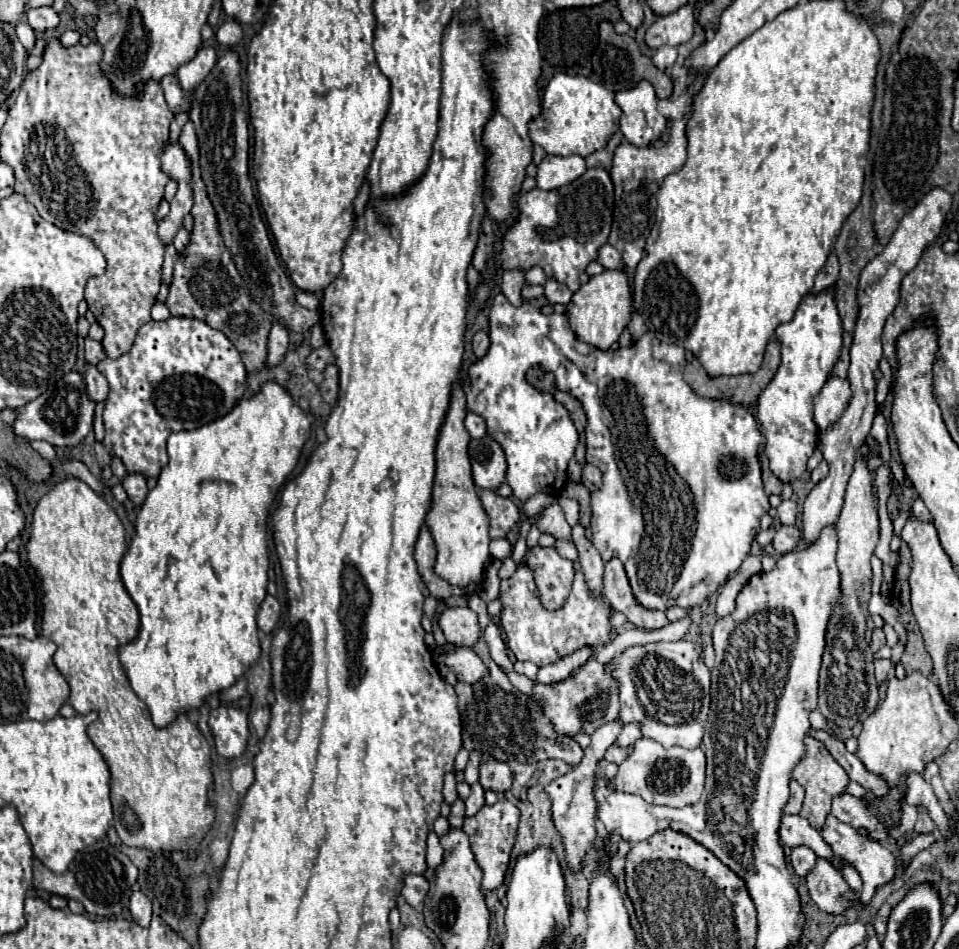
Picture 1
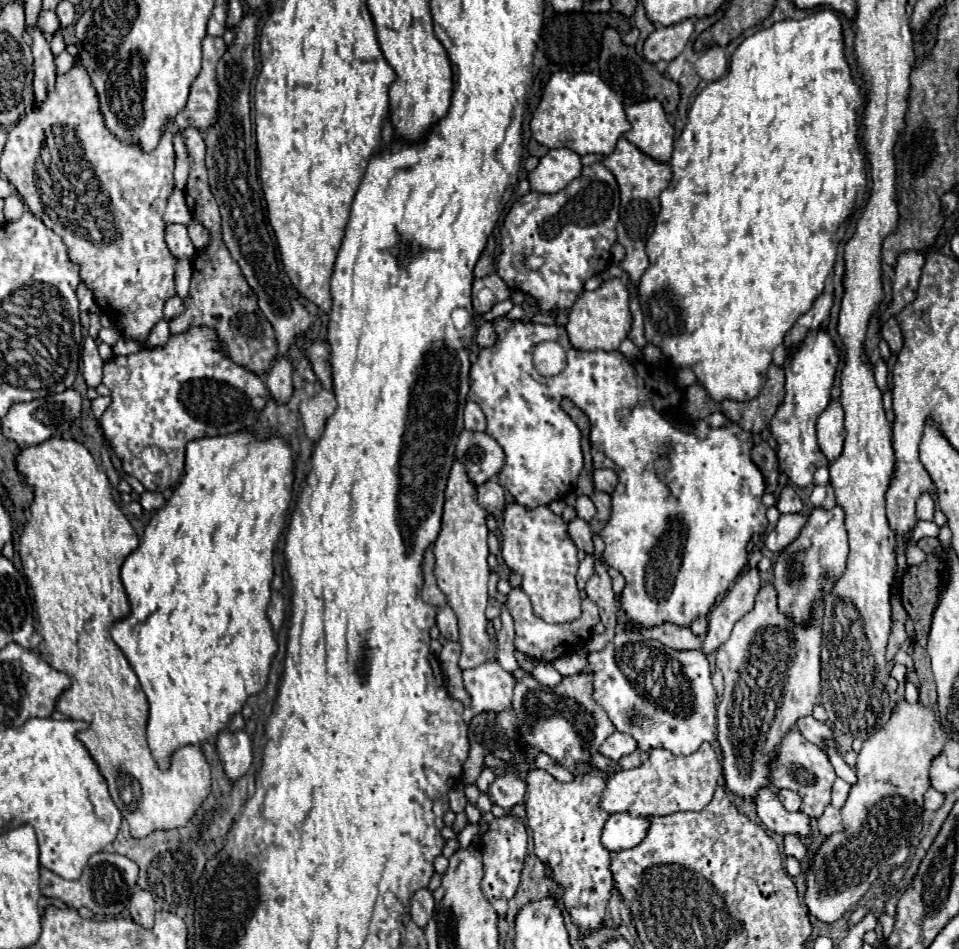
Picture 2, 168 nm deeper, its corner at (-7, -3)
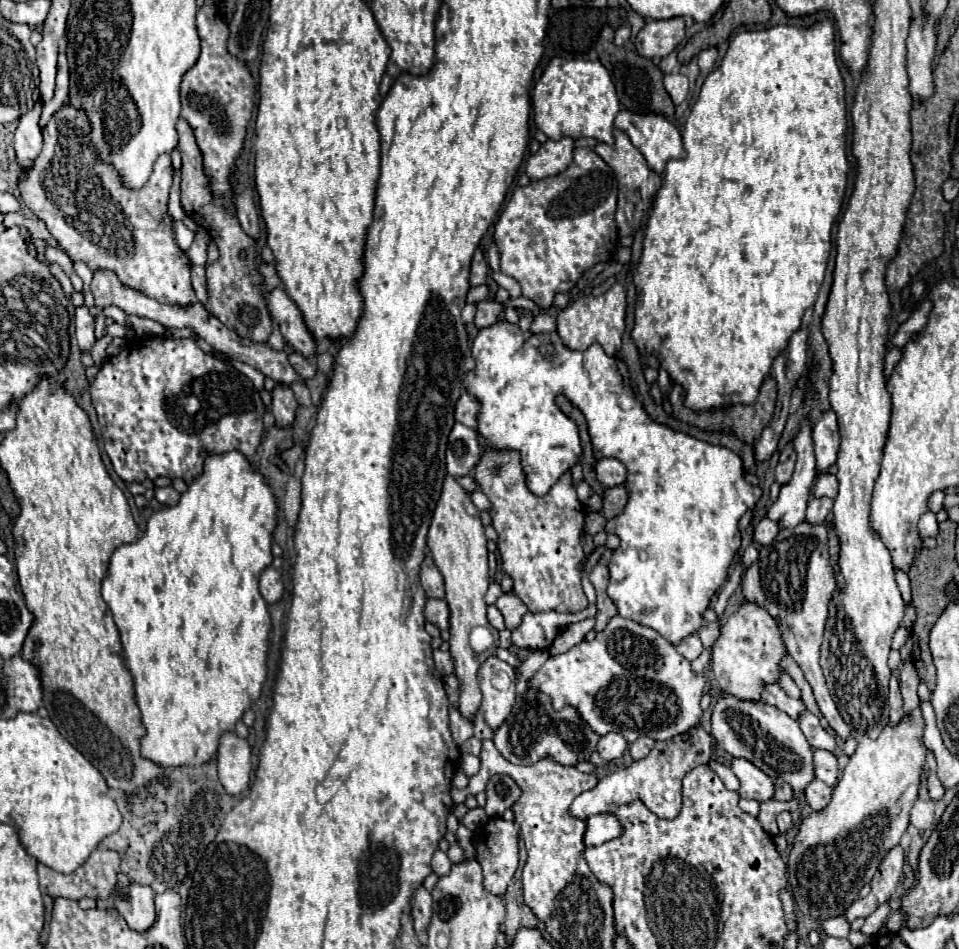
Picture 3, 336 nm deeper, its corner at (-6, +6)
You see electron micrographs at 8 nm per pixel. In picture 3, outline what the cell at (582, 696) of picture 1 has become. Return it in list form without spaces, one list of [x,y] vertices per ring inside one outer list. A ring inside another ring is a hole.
[[[527,688],[525,694],[515,700],[509,718],[495,730],[493,742],[501,756],[511,764],[533,764],[541,758],[553,758],[559,764],[575,766],[589,760],[599,738],[601,736],[589,728],[577,708],[565,706],[563,710],[555,710],[549,694]]]

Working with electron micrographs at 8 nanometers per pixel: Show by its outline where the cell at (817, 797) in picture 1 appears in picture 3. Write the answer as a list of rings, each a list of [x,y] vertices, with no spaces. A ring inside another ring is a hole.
[[[721,694],[717,704],[713,706],[713,718],[711,718],[715,736],[715,742],[719,748],[729,752],[735,758],[743,758],[753,762],[757,768],[761,768],[771,778],[781,778],[783,782],[789,782],[793,788],[793,798],[789,802],[763,802],[759,812],[759,822],[767,832],[777,836],[777,814],[781,812],[793,812],[799,808],[799,798],[805,794],[805,788],[815,780],[813,770],[813,748],[807,742],[805,734],[801,732],[799,724],[791,720],[785,712],[779,712],[775,706],[769,706],[765,702],[743,702],[729,694]]]

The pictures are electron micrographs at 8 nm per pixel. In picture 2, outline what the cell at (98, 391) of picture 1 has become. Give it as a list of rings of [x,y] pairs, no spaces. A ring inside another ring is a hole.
[[[88,335],[84,341],[84,351],[82,351],[82,363],[84,363],[84,381],[88,387],[96,387],[102,383],[102,357],[98,355],[96,341]]]

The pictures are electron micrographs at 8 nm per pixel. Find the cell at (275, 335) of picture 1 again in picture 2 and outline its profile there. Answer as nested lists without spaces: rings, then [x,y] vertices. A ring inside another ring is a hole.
[[[288,357],[276,359],[272,369],[266,375],[266,387],[272,395],[272,399],[278,405],[288,403],[288,399],[292,397],[292,365],[288,361]]]

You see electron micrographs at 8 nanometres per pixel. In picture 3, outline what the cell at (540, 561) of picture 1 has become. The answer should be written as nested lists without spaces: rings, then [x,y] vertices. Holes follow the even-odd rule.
[[[487,446],[473,478],[493,504],[489,514],[499,534],[501,564],[505,574],[513,578],[513,592],[523,604],[531,612],[581,612],[587,608],[579,570],[585,558],[581,550],[585,508],[571,486],[571,474],[563,474],[545,496],[535,496],[525,486],[519,456],[515,452],[495,452]]]

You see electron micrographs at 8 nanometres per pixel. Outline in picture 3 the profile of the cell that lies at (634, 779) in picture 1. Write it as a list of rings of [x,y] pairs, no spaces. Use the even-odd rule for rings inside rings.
[[[701,726],[691,732],[679,734],[671,740],[655,742],[653,750],[645,758],[631,762],[627,768],[621,768],[617,772],[603,776],[595,788],[577,796],[575,802],[571,804],[571,814],[577,818],[591,818],[593,814],[615,812],[619,806],[641,800],[659,818],[675,818],[681,808],[681,802],[679,802],[681,800],[681,780],[695,766],[709,764],[713,760],[713,748],[715,748],[713,736]]]

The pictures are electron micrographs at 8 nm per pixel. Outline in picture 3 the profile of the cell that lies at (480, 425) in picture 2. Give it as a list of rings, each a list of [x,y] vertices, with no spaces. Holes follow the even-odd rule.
[[[463,392],[461,398],[457,400],[457,406],[455,406],[455,420],[465,424],[465,426],[471,426],[471,428],[477,428],[477,418],[479,418],[479,410],[481,410],[481,402]]]

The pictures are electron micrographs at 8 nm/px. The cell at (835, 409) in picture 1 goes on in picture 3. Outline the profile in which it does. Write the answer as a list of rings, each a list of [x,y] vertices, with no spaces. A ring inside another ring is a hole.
[[[833,410],[821,414],[821,418],[813,424],[813,442],[815,442],[815,458],[817,470],[823,474],[831,464],[835,464],[839,452],[839,426]]]

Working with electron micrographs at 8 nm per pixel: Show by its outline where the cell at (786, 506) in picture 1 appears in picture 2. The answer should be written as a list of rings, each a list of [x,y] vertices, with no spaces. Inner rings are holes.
[[[784,485],[776,507],[778,507],[780,513],[800,513],[802,511],[802,501],[800,501],[798,493],[794,491],[794,487]]]

